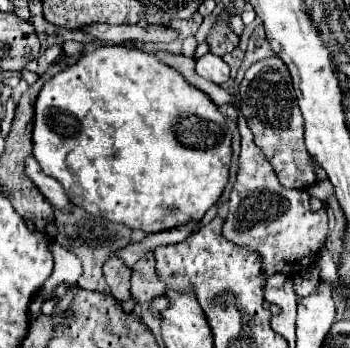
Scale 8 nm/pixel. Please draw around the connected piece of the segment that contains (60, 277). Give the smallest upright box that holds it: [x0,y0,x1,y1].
[41,243,81,299]

